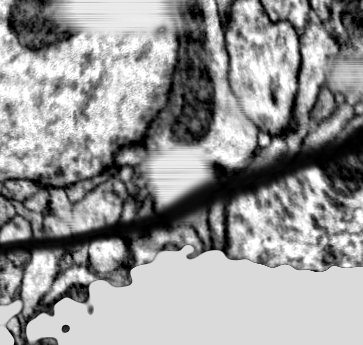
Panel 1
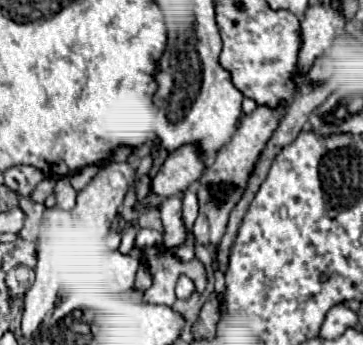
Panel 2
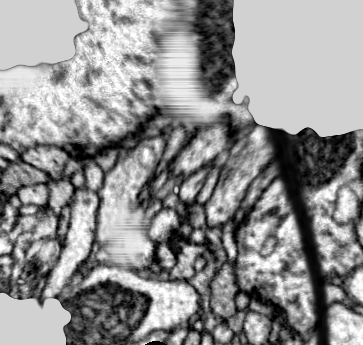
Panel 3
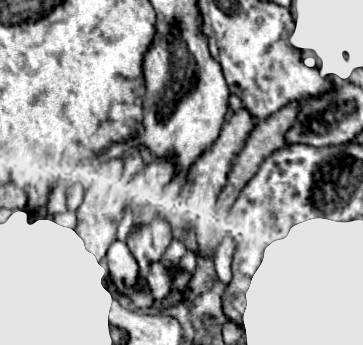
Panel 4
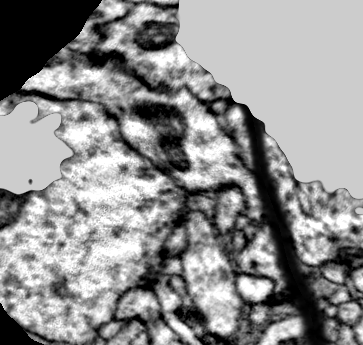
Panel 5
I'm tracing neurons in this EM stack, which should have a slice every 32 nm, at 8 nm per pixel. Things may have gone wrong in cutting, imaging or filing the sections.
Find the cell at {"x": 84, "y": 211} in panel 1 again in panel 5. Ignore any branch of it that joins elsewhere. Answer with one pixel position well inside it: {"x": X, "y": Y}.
{"x": 207, "y": 268}

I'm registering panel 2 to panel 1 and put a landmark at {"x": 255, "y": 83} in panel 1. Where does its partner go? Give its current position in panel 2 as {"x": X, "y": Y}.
{"x": 246, "y": 61}

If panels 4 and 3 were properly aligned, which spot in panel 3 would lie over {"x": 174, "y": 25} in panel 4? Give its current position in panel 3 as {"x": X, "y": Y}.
{"x": 213, "y": 5}

